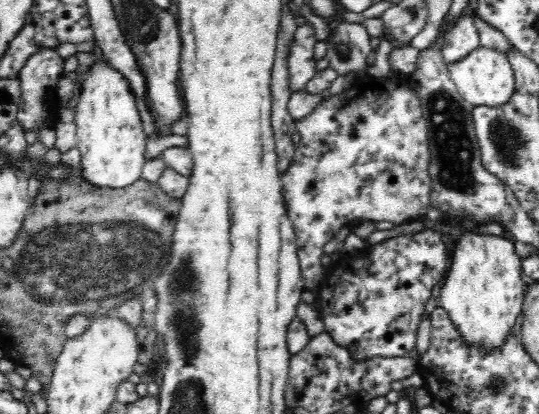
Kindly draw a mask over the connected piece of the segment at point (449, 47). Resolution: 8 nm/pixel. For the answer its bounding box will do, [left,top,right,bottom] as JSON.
[441,16,482,64]

